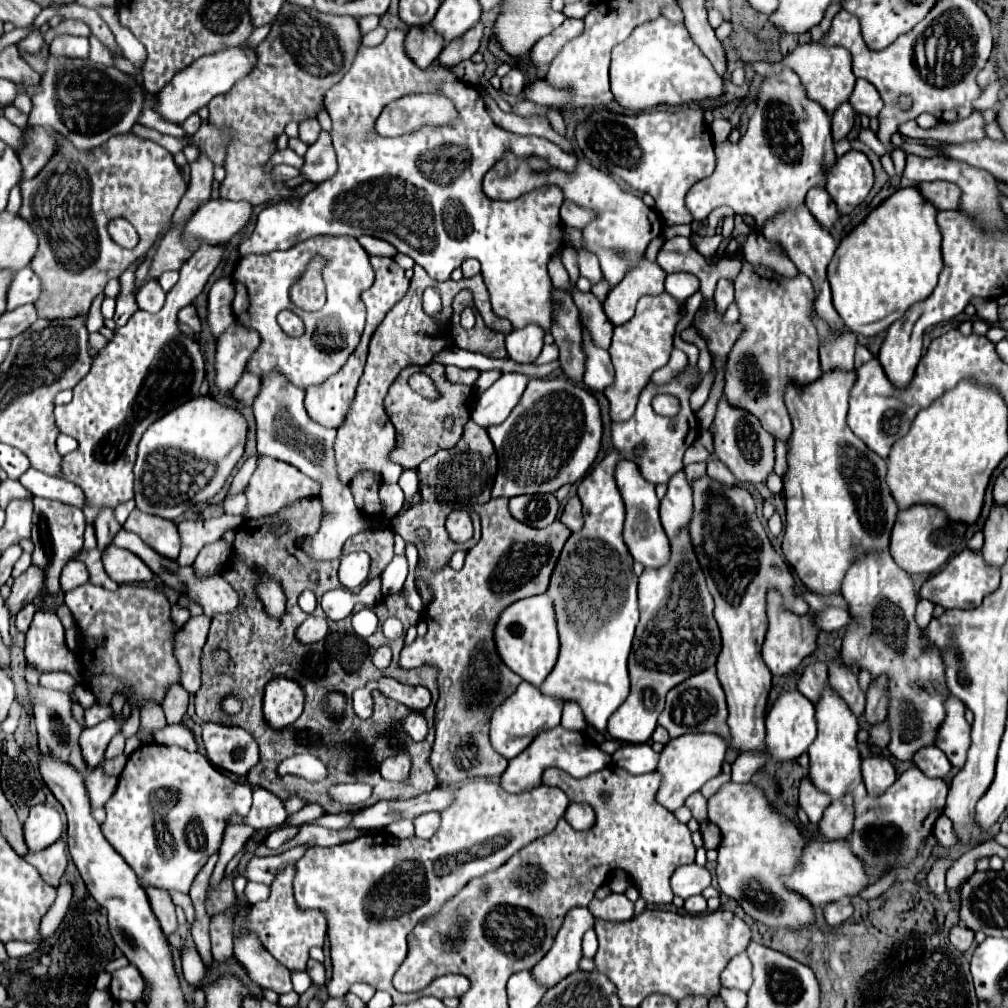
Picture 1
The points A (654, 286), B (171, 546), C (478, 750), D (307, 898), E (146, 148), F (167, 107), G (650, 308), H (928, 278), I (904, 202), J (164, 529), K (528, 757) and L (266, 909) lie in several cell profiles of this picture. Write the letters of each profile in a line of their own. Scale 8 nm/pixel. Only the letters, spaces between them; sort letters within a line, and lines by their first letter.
A
B J
C
D
E
F
G
H I
K
L

